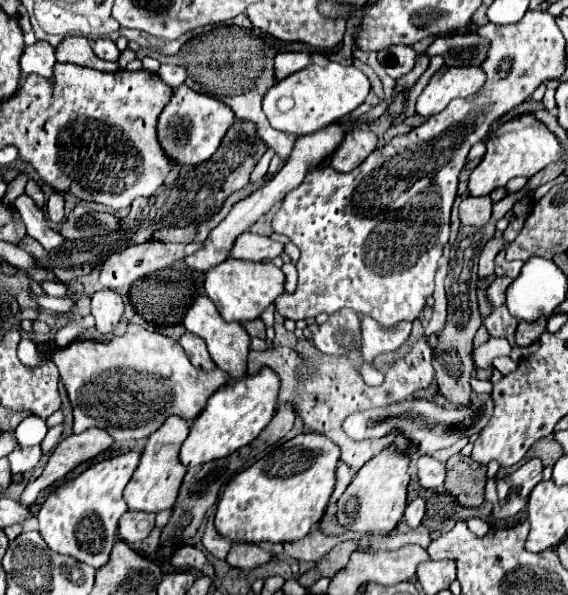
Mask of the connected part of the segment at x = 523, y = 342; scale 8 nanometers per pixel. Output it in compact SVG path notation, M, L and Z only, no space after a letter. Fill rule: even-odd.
M537 319L535 323L523 323L519 321L519 327L515 331L515 343L519 347L527 347L533 341L539 339L539 335L547 329L547 319Z

